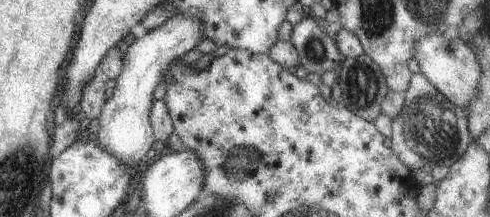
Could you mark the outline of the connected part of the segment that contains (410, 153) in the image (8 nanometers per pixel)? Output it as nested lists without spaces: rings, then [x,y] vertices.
[[[421,73],[412,74],[409,88],[404,92],[404,106],[399,116],[392,120],[391,144],[392,152],[400,159],[409,171],[416,172],[419,169],[429,169],[433,165],[451,167],[467,151],[473,141],[468,132],[467,111],[454,106],[447,101],[435,86]]]

